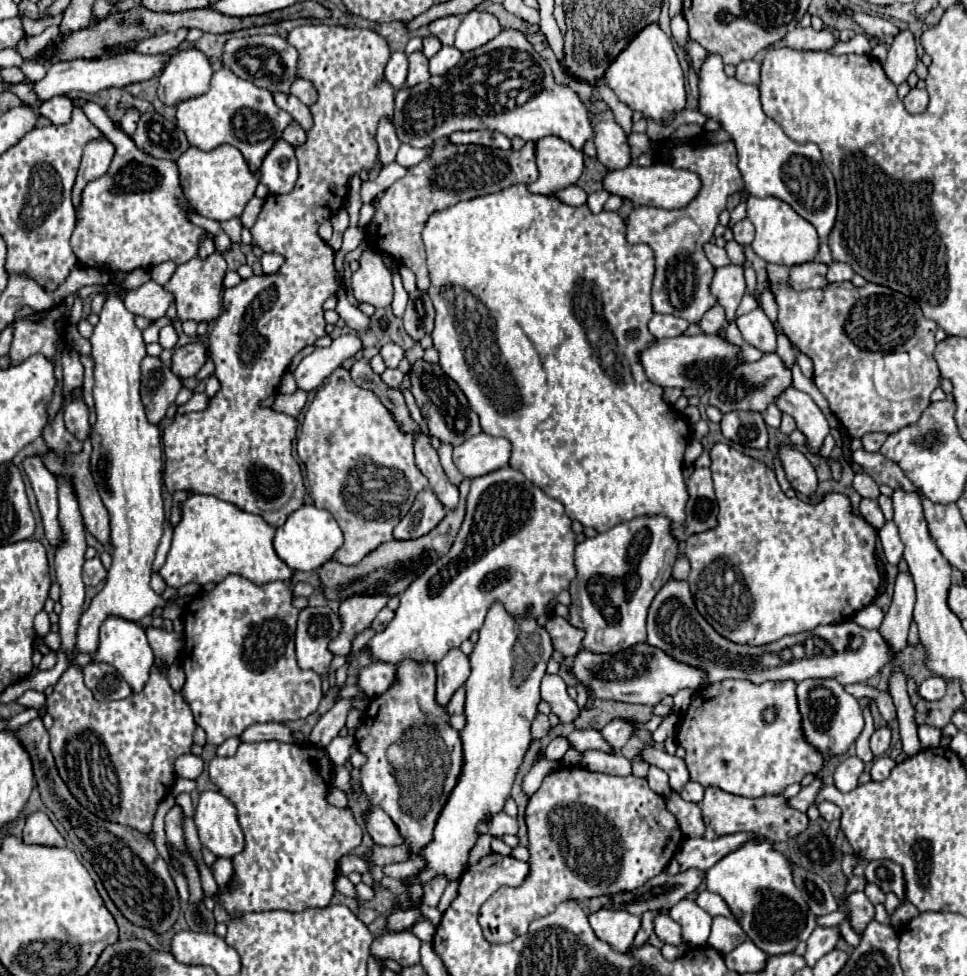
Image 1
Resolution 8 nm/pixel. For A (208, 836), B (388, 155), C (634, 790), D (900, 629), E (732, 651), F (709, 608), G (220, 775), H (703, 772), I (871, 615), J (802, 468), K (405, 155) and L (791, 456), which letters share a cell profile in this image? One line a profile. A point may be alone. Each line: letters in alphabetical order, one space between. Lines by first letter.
A
B
C
D
E
F
G
H
I
J L
K

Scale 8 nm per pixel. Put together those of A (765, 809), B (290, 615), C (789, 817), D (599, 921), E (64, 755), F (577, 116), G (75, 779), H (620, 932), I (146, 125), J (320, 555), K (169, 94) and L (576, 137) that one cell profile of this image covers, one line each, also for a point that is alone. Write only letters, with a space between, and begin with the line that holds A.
A C
B
D H
E G
F L
I
J
K

